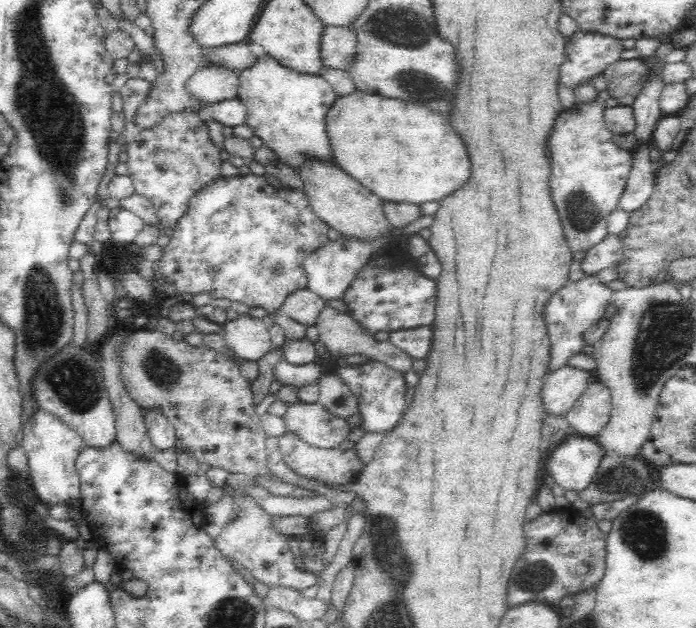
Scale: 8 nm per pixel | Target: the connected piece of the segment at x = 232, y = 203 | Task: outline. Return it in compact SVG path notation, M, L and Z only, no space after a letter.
M236 173L226 176L220 175L218 178L203 184L198 190L195 190L192 198L188 200L186 210L184 210L182 216L178 217L178 220L171 228L172 234L169 236L168 244L161 247L160 256L152 261L152 274L154 274L154 282L158 284L158 287L167 284L175 292L176 297L184 296L187 298L191 294L208 294L211 299L228 298L231 301L243 302L248 308L258 308L260 306L260 308L265 308L269 313L273 313L281 309L287 294L306 286L302 272L302 261L310 254L310 251L313 251L317 246L328 240L329 226L312 210L303 190L284 184L272 186L272 184L266 181L264 176L258 176L258 174L242 175Z

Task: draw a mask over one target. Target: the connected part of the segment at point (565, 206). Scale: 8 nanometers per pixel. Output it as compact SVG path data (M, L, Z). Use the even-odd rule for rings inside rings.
M606 90L586 104L576 104L564 109L554 126L554 174L550 186L554 188L554 204L560 212L562 226L570 250L587 251L609 232L606 217L617 207L631 169L631 151L619 147L613 134L604 123L604 105L608 100Z

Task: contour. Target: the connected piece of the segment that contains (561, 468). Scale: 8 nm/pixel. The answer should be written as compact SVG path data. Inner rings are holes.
M570 431L544 455L543 476L554 478L566 490L580 490L596 474L604 454L592 436Z

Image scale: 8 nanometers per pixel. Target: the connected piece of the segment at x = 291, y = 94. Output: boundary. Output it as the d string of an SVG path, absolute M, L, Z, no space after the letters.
M258 54L253 62L235 71L238 77L237 97L246 104L248 114L246 123L253 128L253 134L260 136L263 143L277 150L281 162L293 168L299 163L304 153L331 158L326 136L324 114L338 98L332 84L322 75L310 71L301 71L281 64L272 54Z

